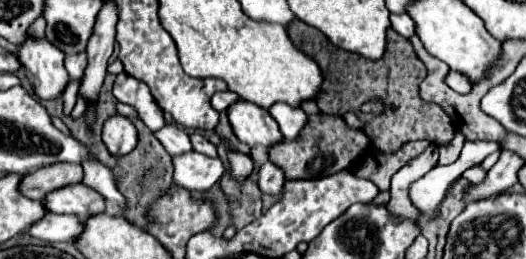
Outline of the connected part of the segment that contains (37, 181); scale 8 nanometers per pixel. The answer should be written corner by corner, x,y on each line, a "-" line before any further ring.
58,162
44,166
42,170
28,174
20,182
20,192
26,198
42,200
50,190
56,190
58,186
68,186
82,180
82,166
70,164
70,162

